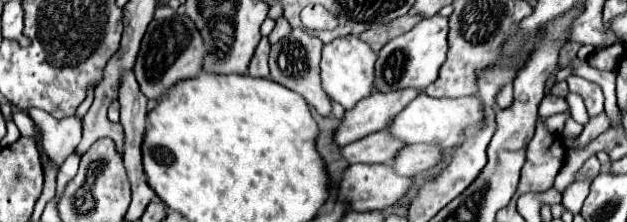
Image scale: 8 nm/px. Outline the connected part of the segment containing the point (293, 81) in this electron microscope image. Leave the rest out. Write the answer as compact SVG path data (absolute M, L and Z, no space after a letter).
M293 29L289 37L281 39L279 43L275 43L271 47L271 57L269 57L269 67L271 67L271 79L299 95L303 95L303 99L317 109L319 115L329 117L331 115L331 99L329 95L323 91L321 87L321 77L319 77L319 61L321 61L321 49L323 43L301 31L301 29Z

